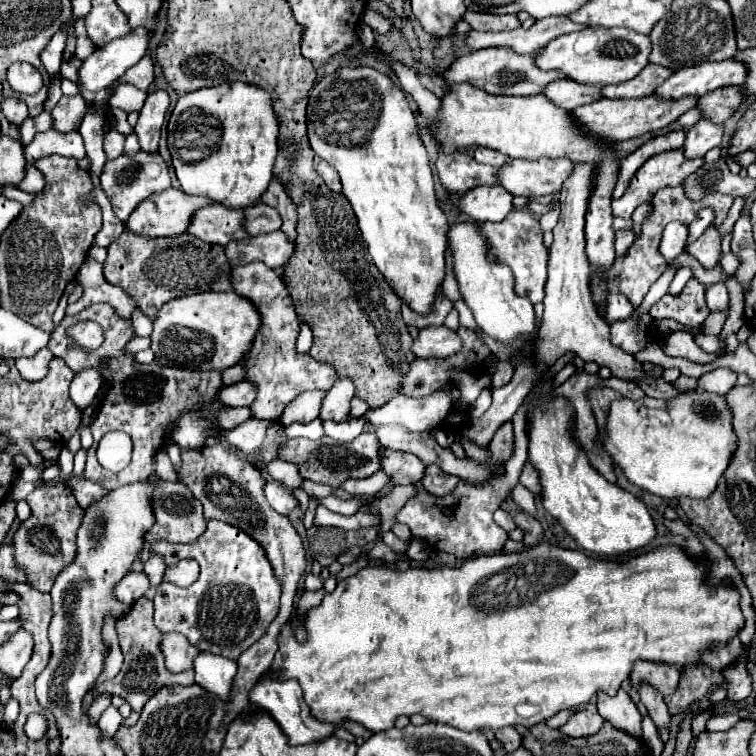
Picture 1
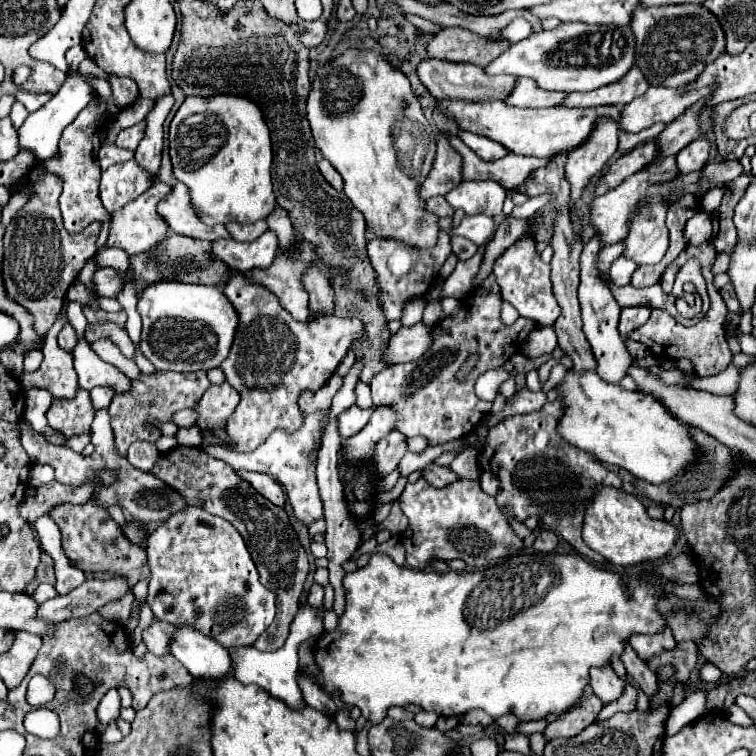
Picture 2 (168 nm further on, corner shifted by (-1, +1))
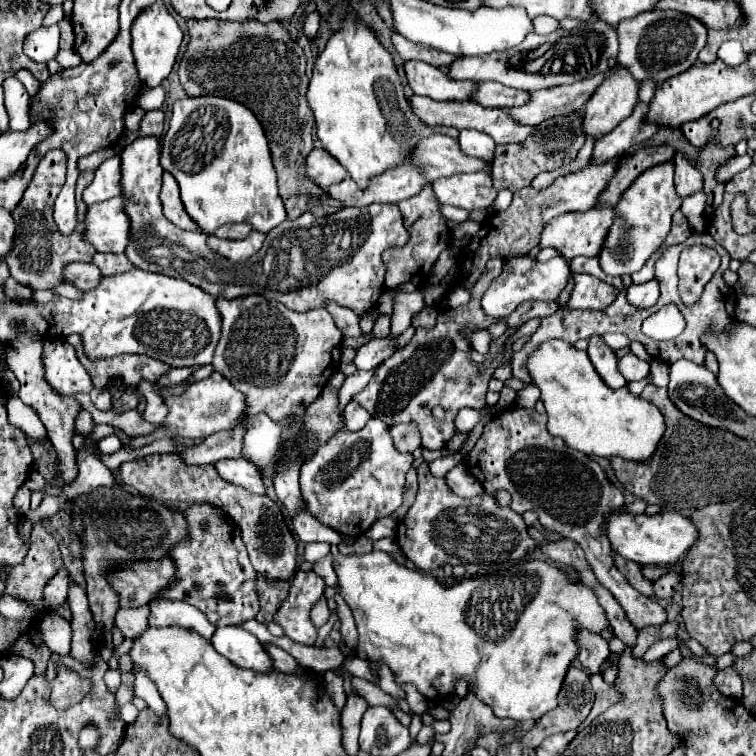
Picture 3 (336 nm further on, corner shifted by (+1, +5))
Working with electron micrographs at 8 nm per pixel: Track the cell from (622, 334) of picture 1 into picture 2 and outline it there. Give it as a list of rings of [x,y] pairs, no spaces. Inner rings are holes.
[[[646,305],[624,307],[622,313],[620,313],[620,325],[618,325],[622,339],[626,341],[626,335],[628,335],[630,331],[634,331],[636,327],[642,327],[642,325],[648,321],[650,313],[652,313],[652,309],[646,307]]]

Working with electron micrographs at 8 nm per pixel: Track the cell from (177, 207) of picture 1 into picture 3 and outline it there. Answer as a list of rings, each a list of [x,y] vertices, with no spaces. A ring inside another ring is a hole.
[[[126,195],[104,203],[88,205],[86,239],[100,253],[124,253],[130,239],[130,219],[126,213]]]

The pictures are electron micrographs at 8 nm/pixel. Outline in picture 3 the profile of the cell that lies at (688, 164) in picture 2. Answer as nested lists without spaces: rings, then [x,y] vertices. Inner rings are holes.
[[[676,151],[676,155],[674,155],[672,161],[674,161],[674,165],[676,165],[674,183],[676,183],[678,195],[688,197],[688,195],[700,191],[700,189],[702,189],[702,175],[700,175],[700,171],[696,169],[696,165],[692,163],[692,159],[688,159],[686,153]]]

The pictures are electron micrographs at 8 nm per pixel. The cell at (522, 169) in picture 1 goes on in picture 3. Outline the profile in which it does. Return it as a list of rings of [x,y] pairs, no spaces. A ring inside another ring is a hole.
[[[430,135],[428,139],[424,139],[424,143],[420,143],[420,147],[416,149],[412,165],[422,167],[424,175],[428,175],[428,179],[432,181],[460,173],[490,173],[488,163],[478,157],[464,155],[458,139],[452,139],[448,135]]]

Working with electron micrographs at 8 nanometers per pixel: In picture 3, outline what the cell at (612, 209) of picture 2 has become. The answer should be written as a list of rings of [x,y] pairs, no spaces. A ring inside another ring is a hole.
[[[596,205],[596,207],[582,211],[582,213],[564,213],[564,215],[552,219],[552,223],[548,223],[548,227],[544,227],[540,245],[554,247],[558,253],[562,253],[568,259],[572,259],[576,255],[596,257],[604,247],[608,229],[612,227],[616,215],[618,215],[616,205]]]

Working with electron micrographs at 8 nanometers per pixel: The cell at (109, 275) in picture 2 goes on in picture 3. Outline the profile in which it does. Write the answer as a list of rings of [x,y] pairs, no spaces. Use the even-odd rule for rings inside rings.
[[[72,263],[64,269],[64,273],[66,273],[66,281],[76,283],[82,291],[90,291],[90,289],[98,287],[102,281],[100,269],[94,265],[88,265],[88,263],[86,265],[84,263]]]

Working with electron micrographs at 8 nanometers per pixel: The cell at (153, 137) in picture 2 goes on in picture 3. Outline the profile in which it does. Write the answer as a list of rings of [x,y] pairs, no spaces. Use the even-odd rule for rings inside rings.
[[[138,137],[138,139],[134,139],[130,145],[126,145],[124,149],[122,149],[122,153],[120,153],[120,159],[122,159],[122,187],[124,187],[124,195],[130,195],[128,197],[128,201],[126,201],[126,211],[128,211],[128,217],[130,217],[130,223],[132,223],[132,229],[130,229],[130,243],[128,243],[128,249],[126,249],[126,257],[134,263],[134,267],[138,267],[138,269],[144,269],[144,271],[152,271],[152,273],[162,273],[162,275],[168,275],[168,277],[178,277],[178,279],[186,279],[188,283],[196,283],[196,287],[200,287],[202,291],[206,291],[206,293],[210,293],[210,295],[214,295],[214,297],[220,297],[220,295],[224,295],[224,297],[240,297],[240,295],[250,295],[250,293],[258,293],[258,295],[264,295],[264,297],[268,297],[268,299],[276,299],[276,301],[280,301],[282,305],[286,305],[288,309],[292,309],[292,311],[298,311],[298,313],[304,313],[304,311],[308,311],[308,309],[318,309],[318,307],[324,307],[324,303],[326,303],[326,299],[328,301],[336,301],[338,305],[342,305],[342,307],[348,307],[348,309],[352,309],[354,313],[362,313],[362,311],[366,311],[366,309],[372,309],[372,307],[376,307],[378,305],[378,299],[380,299],[380,295],[382,295],[382,291],[384,291],[384,263],[382,263],[382,259],[380,259],[380,255],[382,255],[382,251],[384,249],[388,249],[388,247],[396,247],[396,245],[404,245],[406,241],[408,241],[408,233],[404,231],[404,225],[402,225],[402,215],[400,215],[400,209],[398,209],[398,205],[394,205],[394,203],[372,203],[372,205],[366,205],[366,207],[362,207],[362,209],[356,209],[356,207],[344,207],[342,211],[338,211],[336,215],[330,215],[330,217],[324,217],[324,219],[314,219],[312,215],[308,215],[308,213],[304,213],[302,217],[298,217],[296,221],[286,221],[286,223],[282,223],[280,227],[276,227],[276,229],[272,229],[270,233],[268,233],[268,239],[266,239],[266,243],[262,245],[262,249],[258,251],[258,253],[254,253],[246,263],[234,263],[234,261],[230,261],[230,259],[226,259],[226,257],[222,257],[222,255],[218,255],[218,253],[214,253],[210,247],[208,247],[208,235],[206,233],[194,233],[194,231],[184,231],[184,229],[180,229],[180,227],[176,227],[174,223],[170,223],[164,215],[162,215],[162,207],[160,207],[160,201],[158,201],[158,193],[160,193],[160,187],[162,187],[162,173],[164,173],[164,169],[160,167],[160,145],[158,145],[158,139],[156,137]],[[314,225],[318,225],[318,227],[322,227],[322,229],[326,229],[326,243],[328,243],[328,247],[336,247],[336,259],[340,257],[342,259],[342,265],[338,265],[338,261],[336,261],[336,265],[334,267],[330,267],[326,273],[308,273],[308,271],[290,271],[290,269],[278,269],[280,265],[276,265],[276,261],[270,261],[270,253],[274,253],[276,255],[276,241],[284,235],[284,231],[294,231],[294,229],[310,229],[310,227],[314,227]]]

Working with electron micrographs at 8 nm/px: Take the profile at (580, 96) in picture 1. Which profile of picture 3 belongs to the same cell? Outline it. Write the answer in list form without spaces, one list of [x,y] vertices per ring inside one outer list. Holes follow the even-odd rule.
[[[486,81],[480,83],[478,91],[476,91],[476,101],[484,107],[522,107],[530,101],[530,93],[528,91],[518,91],[512,87],[506,87],[502,83],[496,81]]]

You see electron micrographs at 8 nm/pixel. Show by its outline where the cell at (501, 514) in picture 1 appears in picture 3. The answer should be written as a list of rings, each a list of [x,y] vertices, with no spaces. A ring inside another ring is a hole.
[[[522,407],[498,413],[488,421],[482,437],[468,453],[466,465],[468,471],[472,471],[472,475],[484,485],[488,495],[496,489],[506,489],[512,495],[510,509],[516,513],[532,509],[538,513],[538,521],[546,531],[576,541],[584,549],[594,575],[614,595],[636,631],[666,623],[666,609],[658,601],[640,595],[624,579],[624,575],[620,575],[614,565],[608,539],[604,539],[604,533],[600,531],[604,515],[624,505],[622,491],[608,481],[596,461],[570,449],[562,439],[552,437],[546,429],[546,415],[540,415],[536,409]]]

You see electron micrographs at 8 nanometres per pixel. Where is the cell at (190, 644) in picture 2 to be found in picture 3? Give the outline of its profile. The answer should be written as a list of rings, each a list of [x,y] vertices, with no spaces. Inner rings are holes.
[[[152,601],[150,611],[152,627],[182,627],[188,631],[196,631],[206,641],[210,641],[216,631],[216,627],[206,619],[206,615],[188,603]]]

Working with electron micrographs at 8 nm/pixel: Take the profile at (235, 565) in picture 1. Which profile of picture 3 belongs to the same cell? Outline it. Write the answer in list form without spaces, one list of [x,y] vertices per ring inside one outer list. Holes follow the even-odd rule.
[[[208,503],[188,505],[182,515],[188,533],[168,553],[176,567],[174,581],[166,589],[156,593],[154,599],[182,599],[204,611],[216,627],[242,625],[244,621],[254,619],[260,611],[260,595],[256,587],[258,573],[248,561],[248,551],[236,523]]]

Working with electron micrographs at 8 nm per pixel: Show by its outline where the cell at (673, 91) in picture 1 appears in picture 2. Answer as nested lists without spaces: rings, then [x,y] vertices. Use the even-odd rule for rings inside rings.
[[[650,87],[644,95],[636,97],[622,109],[620,129],[626,133],[640,133],[642,129],[652,127],[654,123],[672,123],[680,117],[690,105],[704,99],[710,91],[686,91],[680,89],[666,89],[666,87]]]

